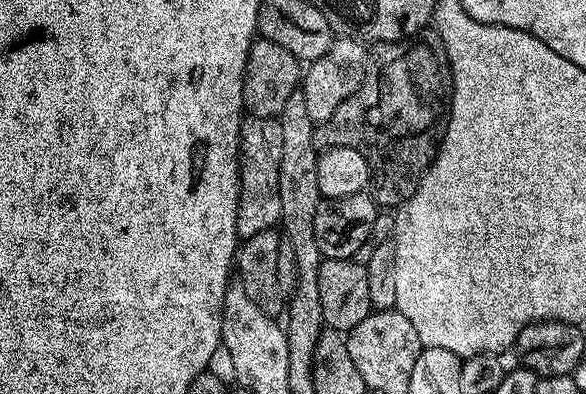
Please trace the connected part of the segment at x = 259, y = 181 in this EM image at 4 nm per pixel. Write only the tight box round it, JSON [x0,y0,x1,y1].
[237,117,282,232]

